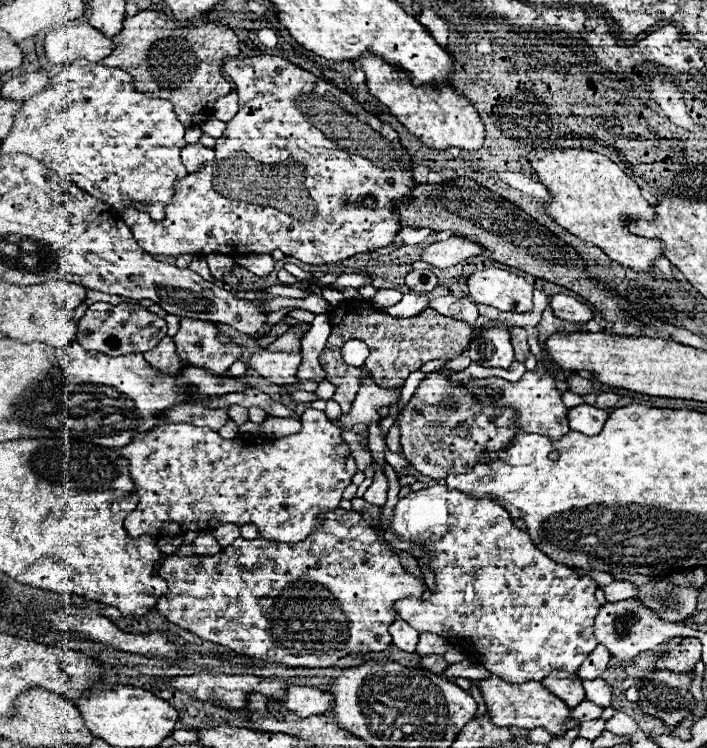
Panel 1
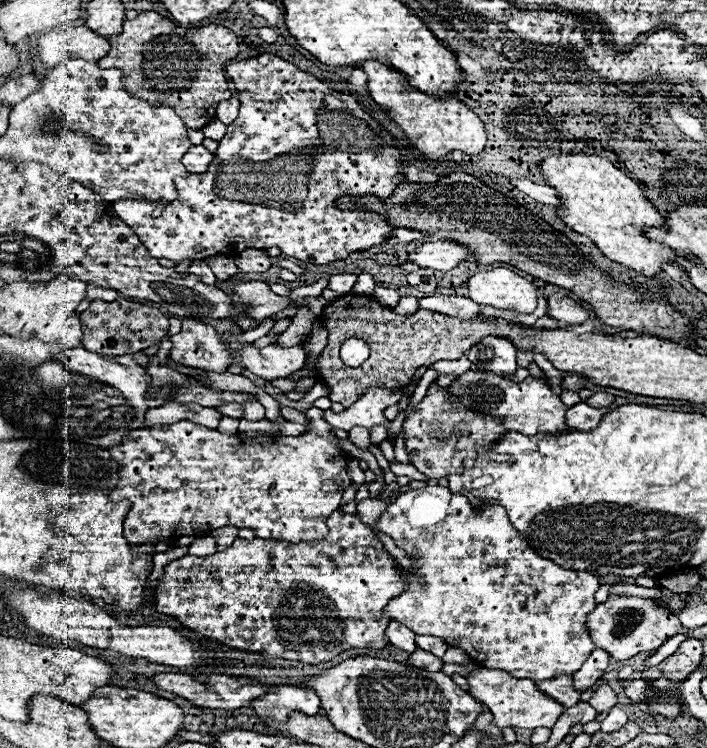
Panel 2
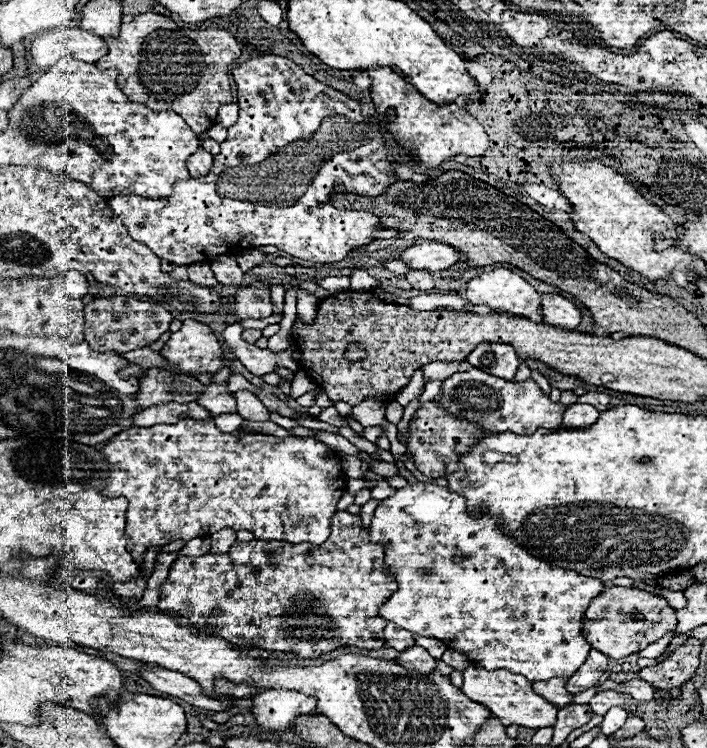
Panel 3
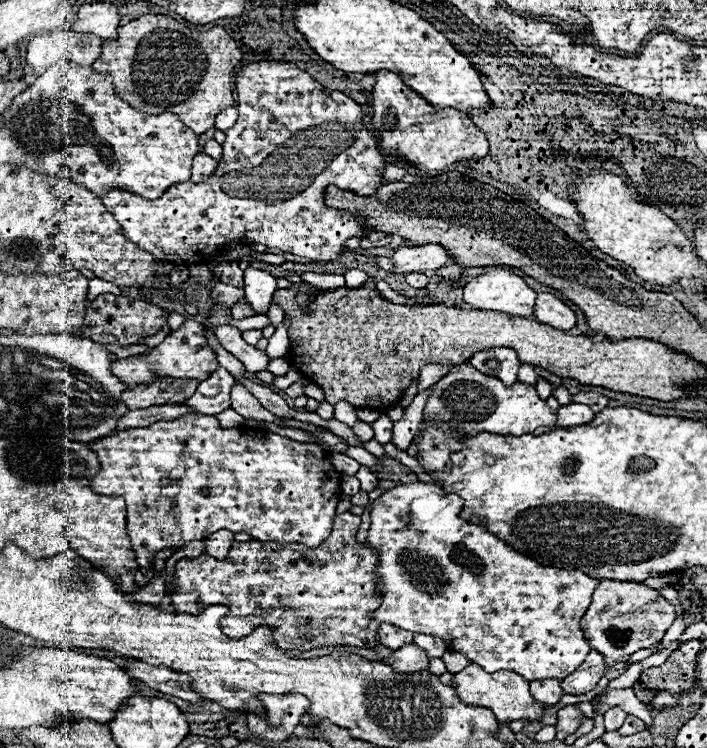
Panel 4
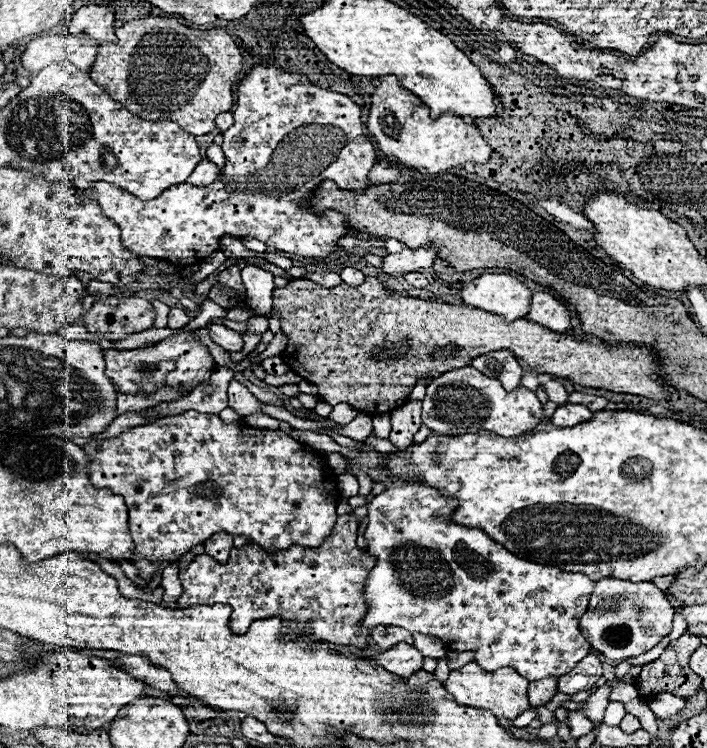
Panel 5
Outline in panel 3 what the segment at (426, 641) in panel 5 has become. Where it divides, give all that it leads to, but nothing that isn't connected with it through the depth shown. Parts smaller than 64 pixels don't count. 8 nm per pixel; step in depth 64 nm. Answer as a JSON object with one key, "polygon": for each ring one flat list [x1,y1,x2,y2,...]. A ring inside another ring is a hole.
{"polygon":[[414,636,416,644,426,648,430,652,430,656,434,658,442,658,442,654,446,652,446,644,442,640,432,640,432,638,426,638,426,636]]}

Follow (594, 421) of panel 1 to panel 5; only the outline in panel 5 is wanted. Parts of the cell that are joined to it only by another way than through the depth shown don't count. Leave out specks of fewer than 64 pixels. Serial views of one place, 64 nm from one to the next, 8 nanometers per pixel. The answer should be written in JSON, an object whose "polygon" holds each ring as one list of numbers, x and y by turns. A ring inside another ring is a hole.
{"polygon":[[564,404,564,406,558,406,554,416,550,418,550,424,554,426,576,426,580,422,588,422,594,414,582,406,582,404]]}

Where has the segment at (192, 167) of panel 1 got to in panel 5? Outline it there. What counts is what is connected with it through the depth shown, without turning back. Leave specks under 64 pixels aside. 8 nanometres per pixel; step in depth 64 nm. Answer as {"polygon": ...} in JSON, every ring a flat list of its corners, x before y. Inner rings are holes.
{"polygon":[[208,158,200,160,200,164,194,168,194,172,190,174,190,178,186,180,192,186,208,186,212,184,216,178,220,176,220,170,216,164,212,164]]}

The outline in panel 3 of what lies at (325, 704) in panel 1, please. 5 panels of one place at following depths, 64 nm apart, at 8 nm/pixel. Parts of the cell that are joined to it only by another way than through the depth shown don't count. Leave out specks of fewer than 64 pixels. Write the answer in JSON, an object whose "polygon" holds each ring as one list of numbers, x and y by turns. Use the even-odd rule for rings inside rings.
{"polygon":[[260,692,252,698,252,714,256,726,262,730,288,732,294,718,312,714,316,710,314,696,304,696,300,692]]}

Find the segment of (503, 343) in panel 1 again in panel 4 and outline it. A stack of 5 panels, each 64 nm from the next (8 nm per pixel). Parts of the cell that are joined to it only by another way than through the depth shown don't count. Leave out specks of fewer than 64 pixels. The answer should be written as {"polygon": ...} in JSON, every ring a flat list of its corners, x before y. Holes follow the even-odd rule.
{"polygon":[[490,348,488,352,476,352,476,356,470,358,470,364,482,374,502,380,508,388,518,382,520,360,512,348]]}

